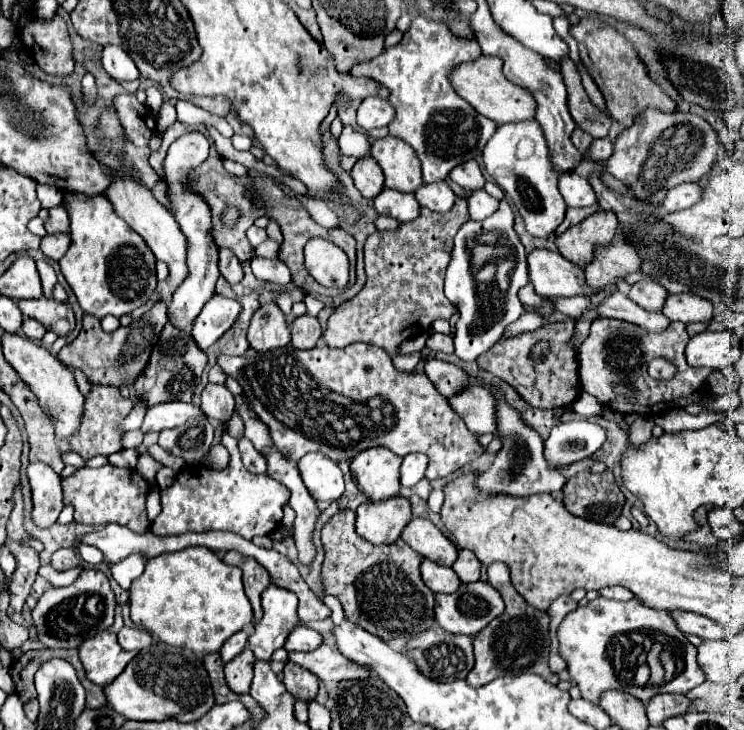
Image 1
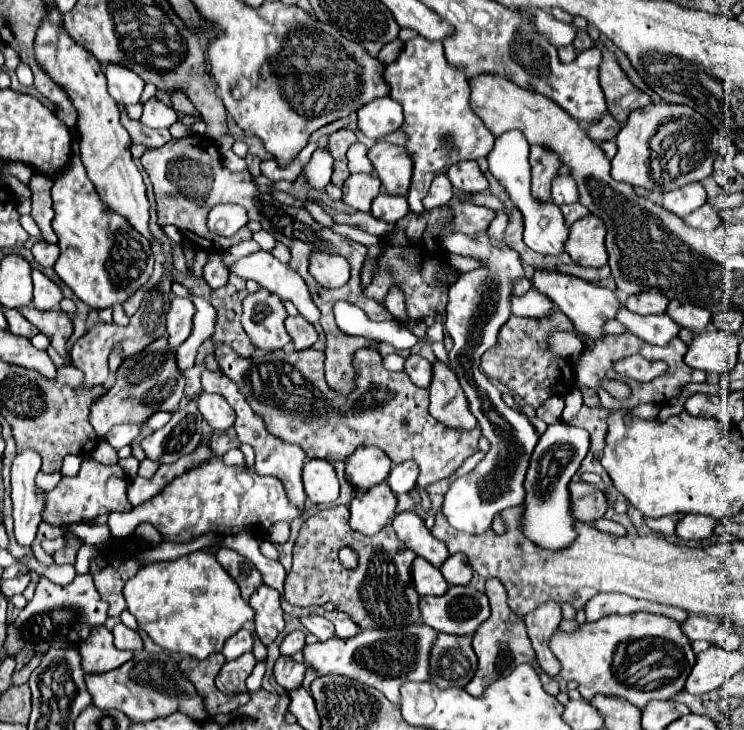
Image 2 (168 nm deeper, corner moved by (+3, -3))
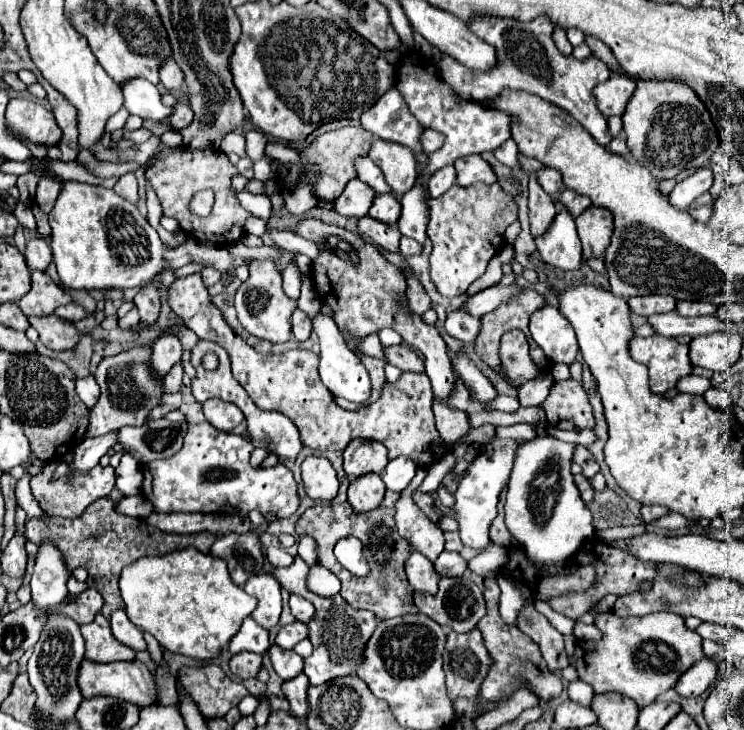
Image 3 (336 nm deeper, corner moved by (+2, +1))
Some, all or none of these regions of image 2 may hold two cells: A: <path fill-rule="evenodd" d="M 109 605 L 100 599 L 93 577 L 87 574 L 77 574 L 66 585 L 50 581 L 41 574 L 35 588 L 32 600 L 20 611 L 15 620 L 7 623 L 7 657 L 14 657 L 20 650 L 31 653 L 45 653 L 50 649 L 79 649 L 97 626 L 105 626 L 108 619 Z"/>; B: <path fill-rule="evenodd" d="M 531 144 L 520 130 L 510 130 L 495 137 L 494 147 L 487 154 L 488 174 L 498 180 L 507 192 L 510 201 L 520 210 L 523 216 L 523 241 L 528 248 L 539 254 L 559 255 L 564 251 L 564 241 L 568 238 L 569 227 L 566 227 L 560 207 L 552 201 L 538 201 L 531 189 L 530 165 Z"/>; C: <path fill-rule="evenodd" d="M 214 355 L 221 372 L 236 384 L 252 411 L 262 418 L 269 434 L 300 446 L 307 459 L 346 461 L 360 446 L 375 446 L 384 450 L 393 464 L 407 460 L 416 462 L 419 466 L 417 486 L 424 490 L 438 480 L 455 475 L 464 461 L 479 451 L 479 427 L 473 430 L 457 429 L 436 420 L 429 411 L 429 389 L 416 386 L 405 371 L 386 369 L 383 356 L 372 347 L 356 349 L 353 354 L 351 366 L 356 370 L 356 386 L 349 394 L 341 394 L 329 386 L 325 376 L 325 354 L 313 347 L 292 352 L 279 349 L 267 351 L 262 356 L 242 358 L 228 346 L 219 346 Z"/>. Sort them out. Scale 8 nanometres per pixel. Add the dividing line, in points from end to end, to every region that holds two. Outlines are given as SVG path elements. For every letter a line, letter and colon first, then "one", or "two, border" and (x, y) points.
A: one
B: one
C: one

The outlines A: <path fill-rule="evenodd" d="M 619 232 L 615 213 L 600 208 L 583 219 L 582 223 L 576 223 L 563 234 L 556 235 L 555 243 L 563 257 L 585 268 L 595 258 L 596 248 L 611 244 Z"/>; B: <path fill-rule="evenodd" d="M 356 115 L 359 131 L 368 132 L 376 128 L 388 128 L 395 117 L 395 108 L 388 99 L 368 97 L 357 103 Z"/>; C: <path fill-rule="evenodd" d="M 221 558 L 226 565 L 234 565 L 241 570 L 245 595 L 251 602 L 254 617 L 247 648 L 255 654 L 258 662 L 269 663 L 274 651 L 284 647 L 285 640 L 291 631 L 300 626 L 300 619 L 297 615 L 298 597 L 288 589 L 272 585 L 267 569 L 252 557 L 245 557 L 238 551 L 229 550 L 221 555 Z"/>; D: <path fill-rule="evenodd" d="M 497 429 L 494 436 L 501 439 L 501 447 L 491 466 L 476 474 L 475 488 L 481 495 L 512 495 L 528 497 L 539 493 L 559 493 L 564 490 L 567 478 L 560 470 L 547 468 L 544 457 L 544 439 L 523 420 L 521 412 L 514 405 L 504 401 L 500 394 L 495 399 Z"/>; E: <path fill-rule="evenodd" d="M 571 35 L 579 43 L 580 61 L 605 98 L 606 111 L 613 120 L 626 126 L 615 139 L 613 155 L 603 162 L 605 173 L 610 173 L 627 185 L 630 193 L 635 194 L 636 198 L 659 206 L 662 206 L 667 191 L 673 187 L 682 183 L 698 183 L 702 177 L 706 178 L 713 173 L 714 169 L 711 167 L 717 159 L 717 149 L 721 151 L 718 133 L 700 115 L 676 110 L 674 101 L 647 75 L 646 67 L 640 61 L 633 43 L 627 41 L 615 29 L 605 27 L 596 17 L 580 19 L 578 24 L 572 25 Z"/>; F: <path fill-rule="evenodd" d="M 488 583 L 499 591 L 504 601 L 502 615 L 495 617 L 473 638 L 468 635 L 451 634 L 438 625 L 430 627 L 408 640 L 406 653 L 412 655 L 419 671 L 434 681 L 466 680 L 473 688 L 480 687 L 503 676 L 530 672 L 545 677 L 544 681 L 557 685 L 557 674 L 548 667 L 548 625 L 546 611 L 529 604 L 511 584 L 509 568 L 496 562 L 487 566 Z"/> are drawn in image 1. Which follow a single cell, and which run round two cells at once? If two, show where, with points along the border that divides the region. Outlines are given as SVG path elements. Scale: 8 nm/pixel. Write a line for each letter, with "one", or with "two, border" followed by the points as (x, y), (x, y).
A: one
B: one
C: two, border (270, 584), (260, 593), (262, 614), (253, 627)
D: one
E: two, border (675, 110), (667, 112), (653, 106), (646, 107), (626, 127)
F: two, border (472, 638), (473, 666), (467, 673), (466, 679)

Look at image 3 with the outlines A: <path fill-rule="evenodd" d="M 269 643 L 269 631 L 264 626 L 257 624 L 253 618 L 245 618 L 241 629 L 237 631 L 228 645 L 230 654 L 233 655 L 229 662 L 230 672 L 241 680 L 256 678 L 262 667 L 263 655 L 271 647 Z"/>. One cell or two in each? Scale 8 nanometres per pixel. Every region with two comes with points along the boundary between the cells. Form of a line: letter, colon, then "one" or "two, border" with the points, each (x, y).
A: two, border (233, 655), (239, 651), (252, 651), (262, 655)

